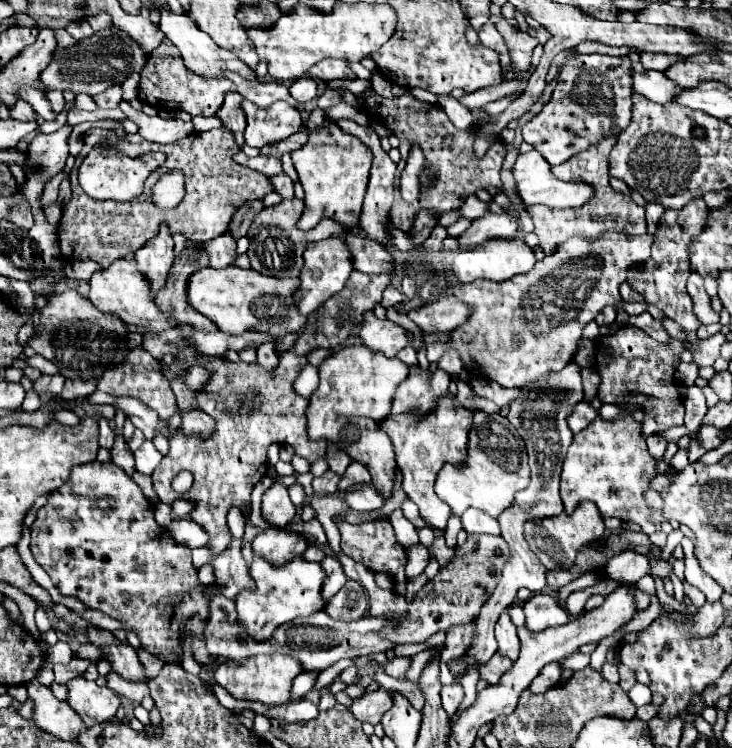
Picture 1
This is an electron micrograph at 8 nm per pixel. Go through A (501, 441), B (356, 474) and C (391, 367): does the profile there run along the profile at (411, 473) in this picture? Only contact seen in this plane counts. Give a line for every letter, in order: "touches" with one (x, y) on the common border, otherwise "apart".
A: touches (454, 466)
B: apart
C: touches (390, 440)

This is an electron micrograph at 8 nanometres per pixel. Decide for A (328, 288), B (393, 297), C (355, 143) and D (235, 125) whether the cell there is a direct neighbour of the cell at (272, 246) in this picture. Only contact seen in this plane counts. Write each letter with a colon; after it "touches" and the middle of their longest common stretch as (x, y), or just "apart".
A: touches (303, 258)
B: apart
C: touches (300, 217)
D: apart

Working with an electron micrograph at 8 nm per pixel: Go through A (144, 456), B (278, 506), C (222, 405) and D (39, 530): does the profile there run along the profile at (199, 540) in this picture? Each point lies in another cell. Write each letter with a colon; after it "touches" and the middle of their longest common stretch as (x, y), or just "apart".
A: apart
B: apart
C: touches (202, 528)
D: touches (177, 541)

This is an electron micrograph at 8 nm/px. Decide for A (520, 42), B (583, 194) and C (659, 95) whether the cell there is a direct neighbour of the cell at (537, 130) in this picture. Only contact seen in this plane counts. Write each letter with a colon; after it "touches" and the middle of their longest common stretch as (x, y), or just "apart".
A: apart
B: touches (543, 156)
C: touches (631, 82)

